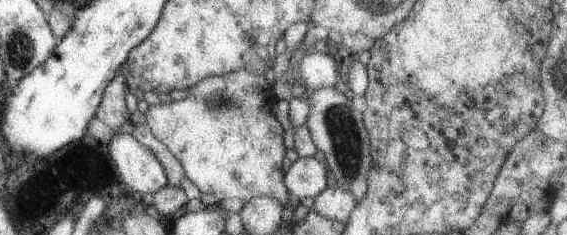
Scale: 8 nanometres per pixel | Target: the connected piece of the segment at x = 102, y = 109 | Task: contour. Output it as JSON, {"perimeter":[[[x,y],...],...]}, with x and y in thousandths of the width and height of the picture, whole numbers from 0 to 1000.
{"perimeter":[[[206,306],[180,396],[176,443],[169,455],[166,489],[190,540],[212,540],[215,523],[228,515],[226,464],[219,434],[222,370],[219,319]]]}

